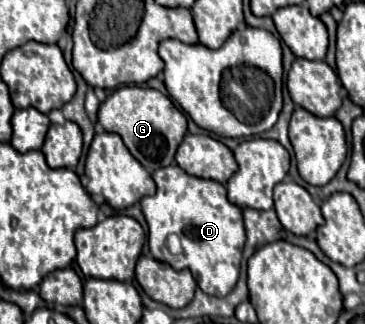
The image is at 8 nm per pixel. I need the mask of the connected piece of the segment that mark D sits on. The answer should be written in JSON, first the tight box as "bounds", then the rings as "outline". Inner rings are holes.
{"bounds":[140,165,246,297],"outline":[[[178,165],[156,169],[152,177],[158,189],[154,195],[140,201],[148,223],[148,247],[152,257],[156,261],[168,263],[176,271],[190,269],[204,293],[216,297],[228,295],[238,281],[242,249],[246,243],[242,209],[228,201],[226,187],[222,183],[192,177]],[[172,233],[182,241],[180,255],[172,255],[166,247],[166,239]]]}

